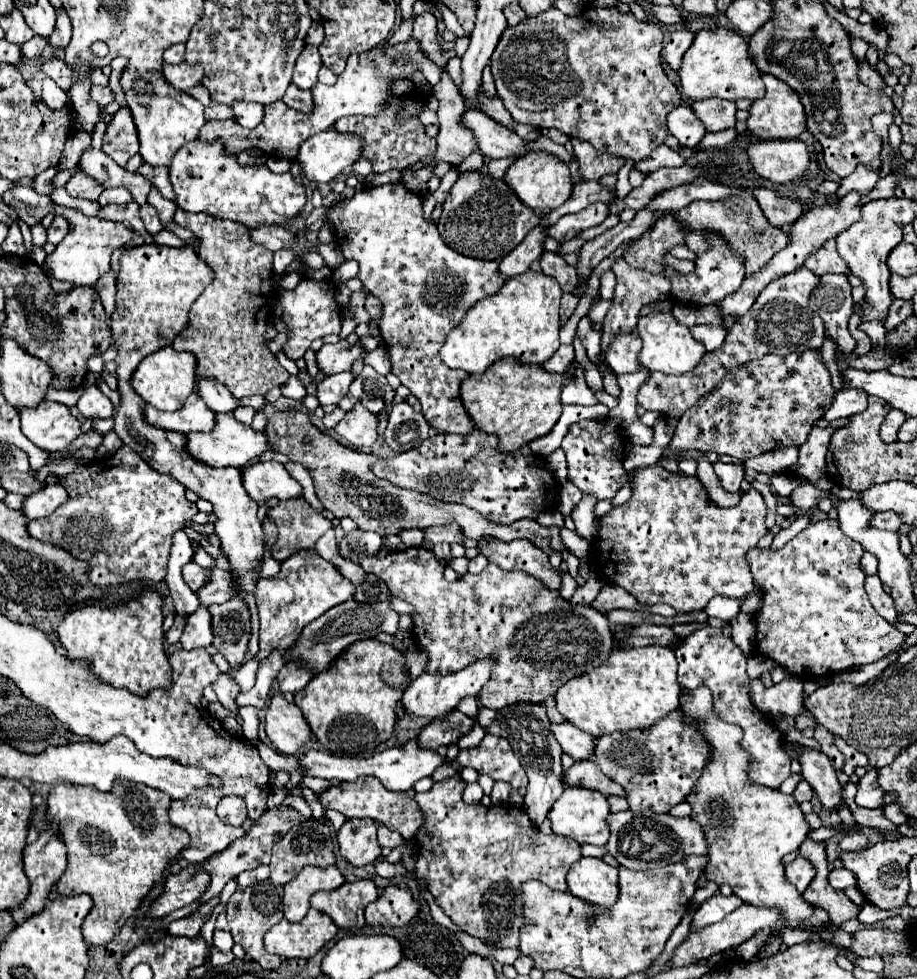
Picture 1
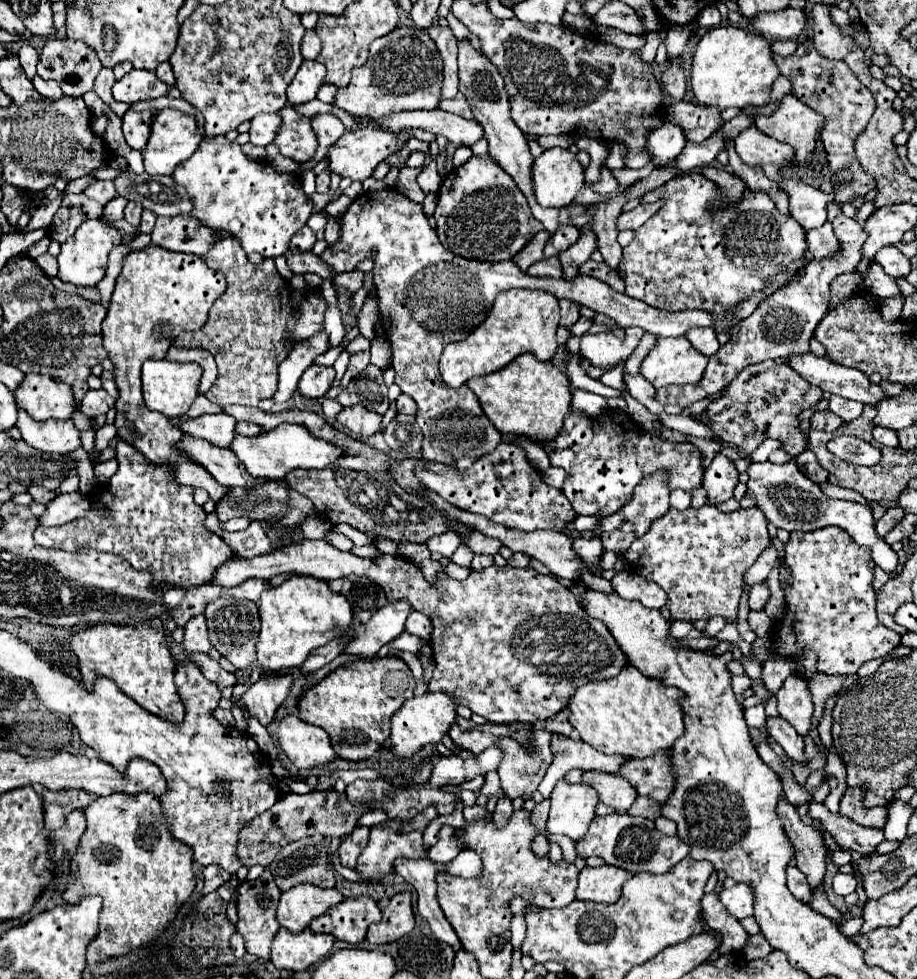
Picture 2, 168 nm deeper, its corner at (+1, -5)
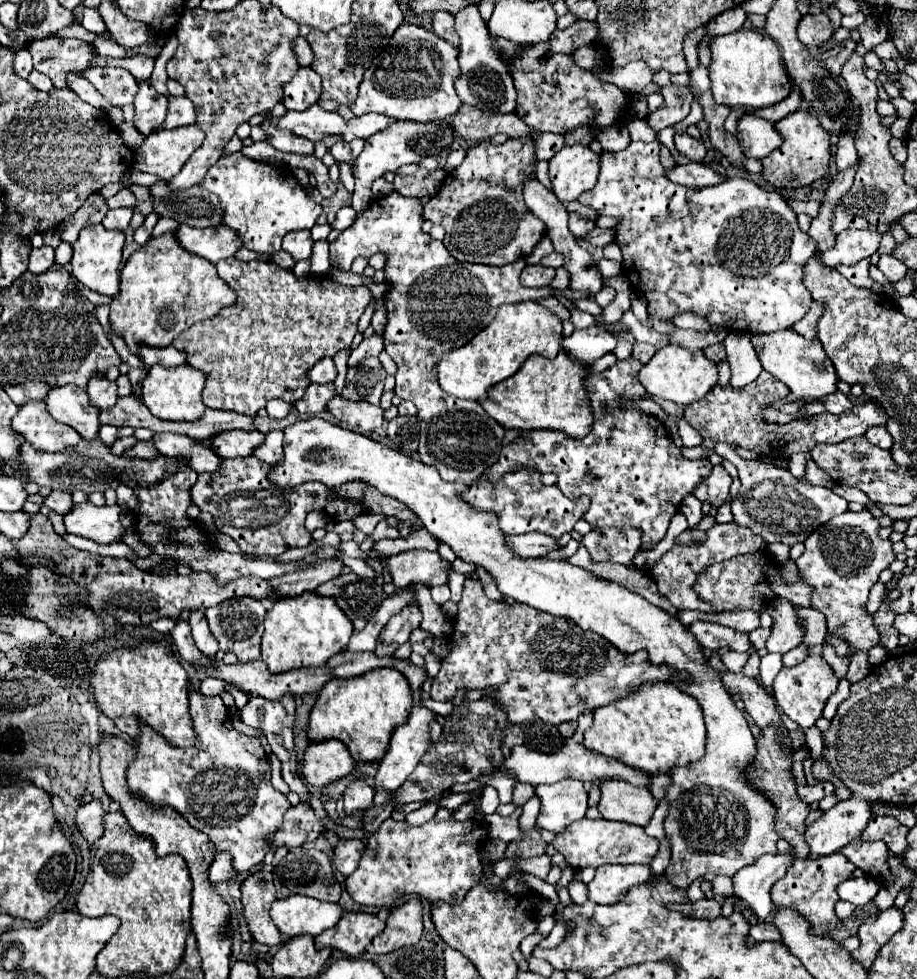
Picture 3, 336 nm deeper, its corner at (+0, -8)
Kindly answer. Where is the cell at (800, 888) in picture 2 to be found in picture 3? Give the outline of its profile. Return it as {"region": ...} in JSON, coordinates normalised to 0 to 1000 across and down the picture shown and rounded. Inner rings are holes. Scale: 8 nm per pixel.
{"region":[[[909,870],[909,872],[905,872],[901,876],[894,876],[894,878],[885,878],[885,876],[872,878],[872,876],[868,876],[864,880],[864,885],[859,887],[857,895],[851,897],[842,905],[842,921],[844,921],[844,925],[857,923],[857,927],[864,927],[864,930],[872,932],[879,940],[885,942],[888,952],[903,954],[914,942],[914,938],[909,934],[909,923],[914,921],[912,907],[914,907],[916,901],[920,901],[923,897],[929,895],[931,887],[933,885],[916,870]]]}

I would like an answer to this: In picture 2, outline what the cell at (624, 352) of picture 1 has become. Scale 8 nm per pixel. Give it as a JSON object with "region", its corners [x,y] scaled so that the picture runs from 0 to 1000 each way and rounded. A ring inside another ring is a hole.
{"region":[[[686,334],[682,346],[673,346],[666,340],[638,340],[634,344],[634,363],[642,367],[649,375],[671,375],[679,371],[697,352],[699,348],[699,334]]]}

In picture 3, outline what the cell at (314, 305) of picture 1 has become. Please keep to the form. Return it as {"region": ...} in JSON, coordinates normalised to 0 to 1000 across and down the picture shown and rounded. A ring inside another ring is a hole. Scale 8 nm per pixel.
{"region":[[[299,407],[299,409],[294,409],[292,413],[290,413],[290,419],[292,419],[292,425],[294,427],[310,427],[314,421],[316,421],[316,413],[314,411],[310,411],[310,409],[305,409],[305,407]]]}

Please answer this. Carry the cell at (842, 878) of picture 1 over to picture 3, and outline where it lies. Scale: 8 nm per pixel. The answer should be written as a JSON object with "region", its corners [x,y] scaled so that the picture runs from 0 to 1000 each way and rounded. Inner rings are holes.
{"region":[[[940,895],[940,897],[925,897],[920,899],[916,905],[914,905],[914,915],[916,919],[923,919],[923,921],[929,921],[933,925],[942,925],[944,921],[949,921],[955,911],[957,911],[957,903],[953,897],[947,897],[947,895]]]}

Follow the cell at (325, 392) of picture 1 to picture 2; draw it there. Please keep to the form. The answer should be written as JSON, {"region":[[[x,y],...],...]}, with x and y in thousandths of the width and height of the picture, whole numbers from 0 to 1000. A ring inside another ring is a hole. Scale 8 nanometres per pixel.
{"region":[[[394,359],[394,361],[387,361],[387,363],[383,363],[383,367],[381,367],[381,373],[378,373],[378,379],[376,379],[376,383],[374,383],[374,387],[372,387],[372,393],[376,395],[394,377],[398,377],[402,373],[402,359]]]}

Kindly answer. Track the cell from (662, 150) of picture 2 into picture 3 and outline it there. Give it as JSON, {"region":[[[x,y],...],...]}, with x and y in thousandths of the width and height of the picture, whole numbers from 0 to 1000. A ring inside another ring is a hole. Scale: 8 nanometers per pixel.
{"region":[[[704,121],[700,123],[689,123],[687,127],[687,139],[689,145],[683,153],[678,155],[656,155],[654,157],[654,178],[652,178],[652,186],[650,190],[632,200],[632,206],[637,210],[646,210],[652,219],[661,219],[661,221],[678,221],[678,227],[674,229],[674,241],[672,241],[672,249],[678,255],[678,276],[683,280],[683,284],[687,286],[687,290],[704,304],[707,308],[707,321],[711,325],[731,325],[735,321],[744,321],[744,319],[755,319],[761,323],[768,323],[774,333],[787,335],[787,337],[796,337],[796,339],[816,339],[816,341],[838,341],[838,339],[846,339],[846,337],[857,337],[862,333],[866,333],[881,317],[885,311],[885,302],[879,296],[879,292],[875,290],[877,284],[877,272],[879,268],[890,259],[890,247],[870,233],[868,227],[868,219],[864,217],[864,212],[859,210],[859,206],[848,198],[848,196],[838,196],[833,192],[829,192],[827,188],[822,188],[820,184],[811,184],[811,182],[794,182],[785,188],[770,190],[770,192],[750,192],[737,186],[731,186],[726,182],[726,174],[720,165],[720,151],[722,145],[718,143],[718,135],[713,131],[707,129]]]}

